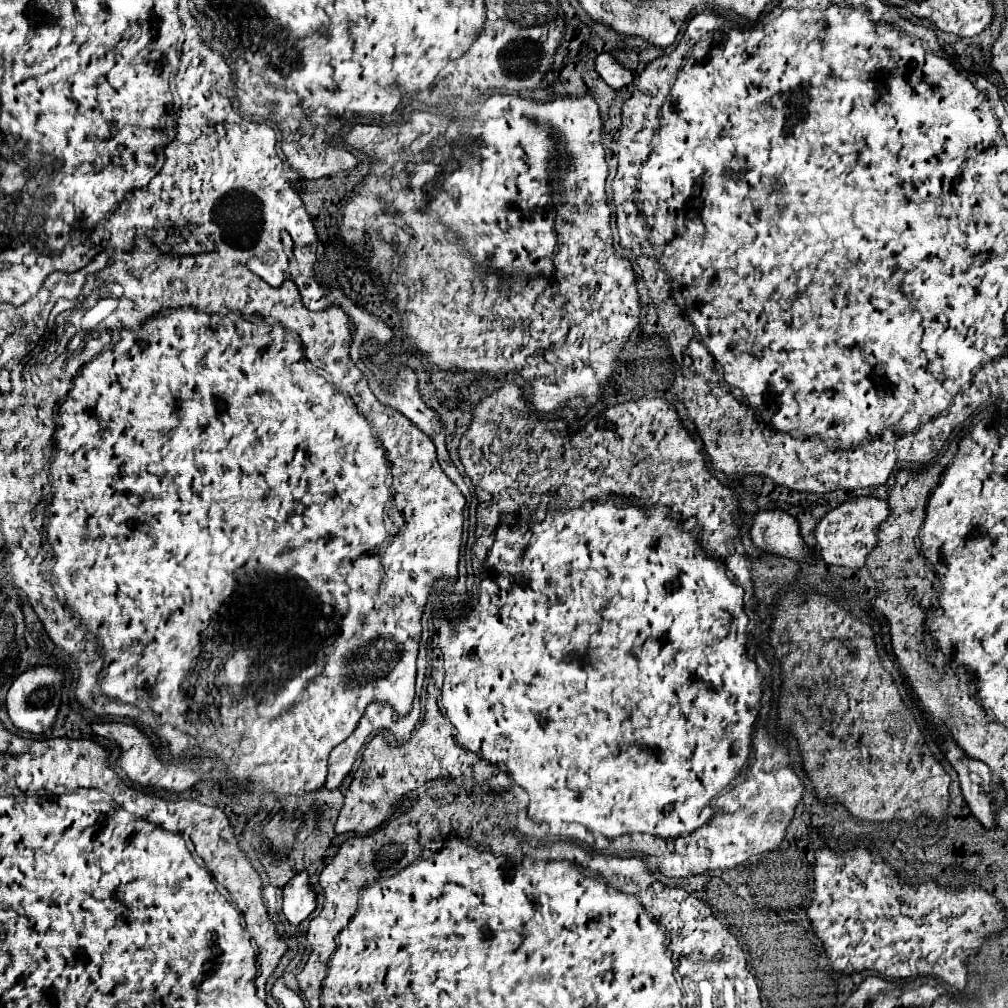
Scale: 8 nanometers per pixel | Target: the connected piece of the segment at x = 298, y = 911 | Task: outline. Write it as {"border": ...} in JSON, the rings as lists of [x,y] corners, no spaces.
{"border":[[[302,872],[284,886],[282,912],[292,926],[298,926],[304,918],[312,914],[314,908],[316,908],[316,896],[310,888],[308,872]]]}

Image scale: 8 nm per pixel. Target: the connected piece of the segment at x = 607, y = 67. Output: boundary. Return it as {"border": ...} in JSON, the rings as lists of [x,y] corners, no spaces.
{"border":[[[600,54],[596,58],[596,72],[602,76],[602,80],[614,88],[614,90],[620,90],[624,86],[628,86],[632,82],[632,72],[622,68],[610,54]]]}

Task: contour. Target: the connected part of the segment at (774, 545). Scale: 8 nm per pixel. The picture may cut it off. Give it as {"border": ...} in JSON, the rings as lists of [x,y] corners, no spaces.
{"border":[[[780,510],[756,512],[752,516],[750,538],[756,548],[768,554],[788,556],[792,560],[808,560],[810,554],[800,538],[798,522]]]}

